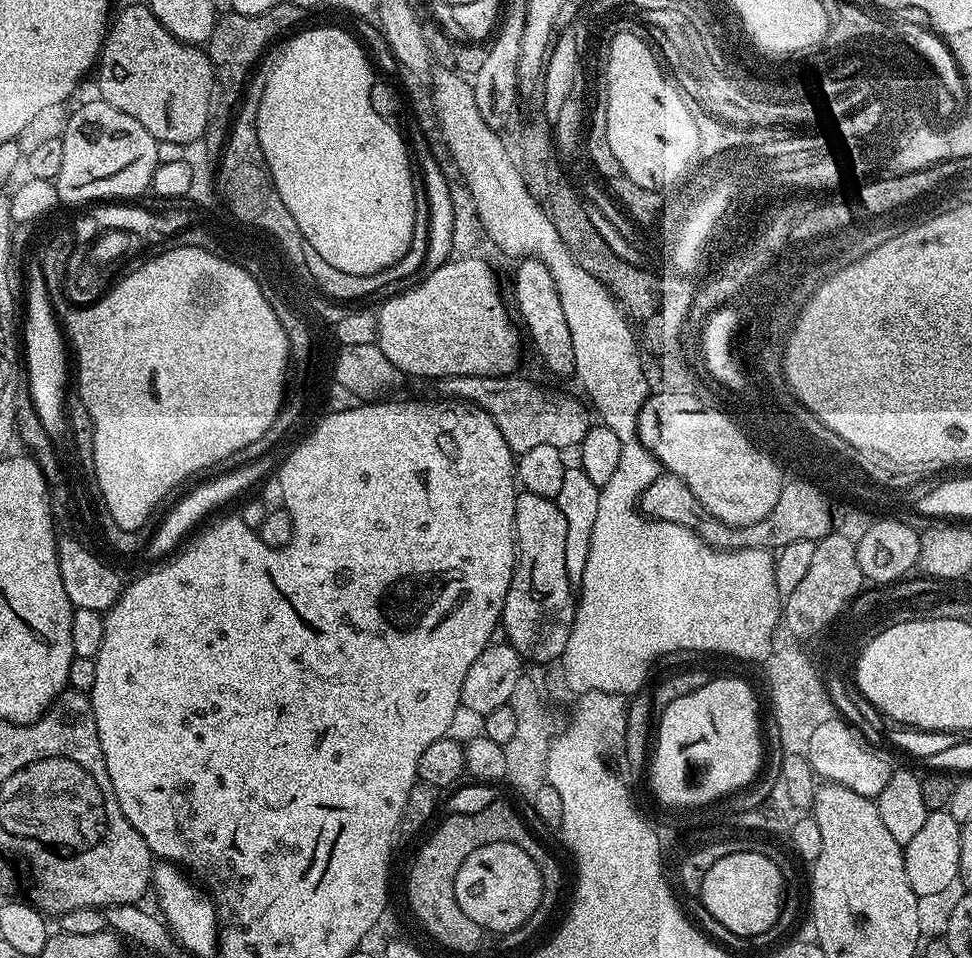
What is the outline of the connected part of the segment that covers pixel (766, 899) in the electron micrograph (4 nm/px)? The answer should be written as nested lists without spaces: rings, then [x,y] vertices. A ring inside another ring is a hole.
[[[731,852],[718,858],[702,878],[698,900],[727,930],[741,938],[762,935],[780,916],[785,887],[782,874],[769,858],[754,852]]]

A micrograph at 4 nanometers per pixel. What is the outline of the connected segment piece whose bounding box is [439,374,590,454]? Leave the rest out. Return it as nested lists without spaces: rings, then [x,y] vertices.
[[[501,374],[498,376],[450,376],[439,381],[445,397],[455,398],[470,404],[476,404],[502,430],[506,446],[513,454],[531,450],[534,446],[554,446],[558,449],[580,445],[586,438],[590,427],[588,412],[580,400],[571,400],[568,396],[547,396],[539,392],[520,374]]]

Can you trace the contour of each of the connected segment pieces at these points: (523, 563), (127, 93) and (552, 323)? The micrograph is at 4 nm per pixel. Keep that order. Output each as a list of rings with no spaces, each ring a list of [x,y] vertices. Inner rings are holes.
[[[521,491],[516,497],[516,569],[512,575],[510,582],[510,590],[506,594],[506,602],[504,603],[504,615],[502,617],[502,632],[505,632],[507,643],[512,645],[512,649],[522,657],[525,661],[533,660],[533,665],[543,666],[551,660],[559,661],[566,650],[566,638],[570,638],[570,630],[572,623],[576,617],[577,597],[574,595],[574,587],[567,578],[566,563],[565,563],[565,541],[566,541],[566,520],[562,516],[559,506],[555,500],[547,500],[538,494],[530,494],[529,492]]]
[[[147,3],[132,4],[124,9],[120,17],[111,23],[98,55],[98,87],[100,99],[106,101],[114,110],[130,114],[134,122],[146,126],[146,130],[158,142],[182,142],[186,146],[199,141],[208,129],[208,121],[214,111],[214,97],[218,92],[216,71],[212,68],[212,59],[203,47],[195,44],[183,44],[170,30],[158,22]]]
[[[523,257],[517,264],[519,266],[514,278],[514,296],[520,316],[530,330],[532,342],[552,373],[571,377],[576,368],[573,338],[570,336],[554,278],[551,277],[549,268],[536,257]]]

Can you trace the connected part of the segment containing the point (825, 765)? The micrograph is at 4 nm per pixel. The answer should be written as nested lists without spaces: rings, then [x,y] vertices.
[[[835,718],[823,723],[812,735],[807,757],[813,772],[821,781],[841,784],[854,790],[854,794],[875,798],[886,790],[886,782],[890,782],[894,771],[893,765],[888,765],[887,758],[878,753],[857,735],[847,720]]]

